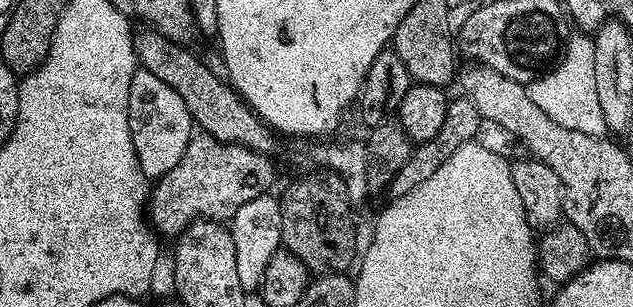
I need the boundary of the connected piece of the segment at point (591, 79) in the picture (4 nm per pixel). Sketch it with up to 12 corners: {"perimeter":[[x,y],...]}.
{"perimeter":[[592,36],[528,82],[535,107],[583,135],[607,130],[595,91]]}

